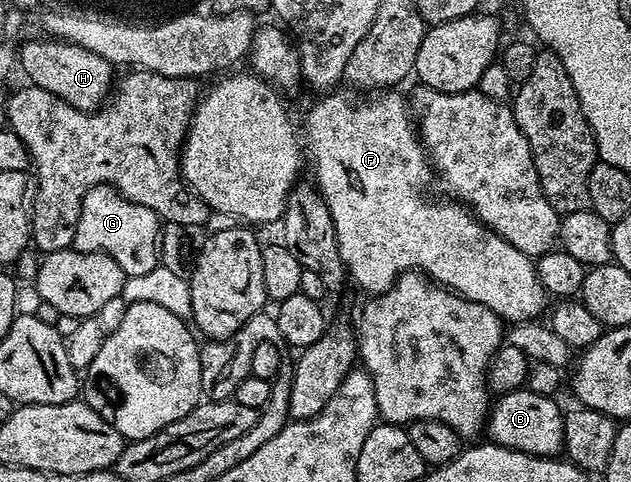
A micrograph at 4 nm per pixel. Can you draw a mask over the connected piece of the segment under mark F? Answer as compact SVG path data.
M383 89L380 90L378 93L371 93L368 99L354 99L351 95L331 95L335 93L327 93L324 99L319 99L316 101L315 104L312 105L311 108L307 111L307 120L303 123L303 139L307 142L307 155L311 158L311 171L315 174L315 179L313 178L314 186L319 188L319 194L322 195L323 200L325 201L325 205L329 209L329 213L333 217L333 229L335 230L335 236L337 237L337 249L339 250L339 256L341 257L341 261L343 262L343 269L348 280L351 279L353 282L356 283L357 286L360 287L363 291L371 291L367 292L370 293L372 296L380 295L383 291L388 291L393 284L395 284L396 279L399 278L400 274L405 271L418 271L420 273L425 273L427 278L435 280L436 283L439 284L440 287L445 287L449 291L454 291L458 294L463 295L469 301L473 301L474 303L480 303L481 305L485 305L487 308L491 310L494 315L499 316L500 319L506 321L508 324L514 325L517 323L526 323L528 321L535 321L540 318L539 315L548 310L549 307L549 296L547 294L547 290L543 288L541 285L541 281L537 277L537 273L535 272L535 263L533 262L532 256L526 255L525 253L521 253L521 249L517 249L510 243L509 241L500 237L498 232L494 231L492 227L488 227L487 224L482 223L480 219L475 215L475 212L471 210L470 207L464 205L462 202L459 201L450 201L451 203L442 203L439 199L426 199L423 196L423 186L426 185L427 182L430 181L431 175L433 179L433 168L431 166L431 161L427 153L426 147L423 145L423 140L419 138L417 134L417 124L413 118L412 112L409 110L409 103L406 98L403 99L399 96L400 92L395 89Z

